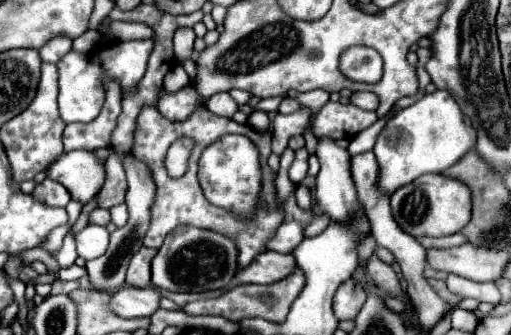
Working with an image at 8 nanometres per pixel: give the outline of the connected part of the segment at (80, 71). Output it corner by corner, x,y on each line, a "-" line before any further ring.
131,40
131,42
113,42
105,48
105,44
97,46
91,54
77,54
77,52
69,52
65,54
59,62
59,114
63,118
65,124
71,122
91,122
97,118
105,94
103,94
103,86
101,80
111,76
117,78
123,92
131,92
137,86
137,80
141,80
141,76
145,74
147,68
147,60
149,54
153,50
153,40

